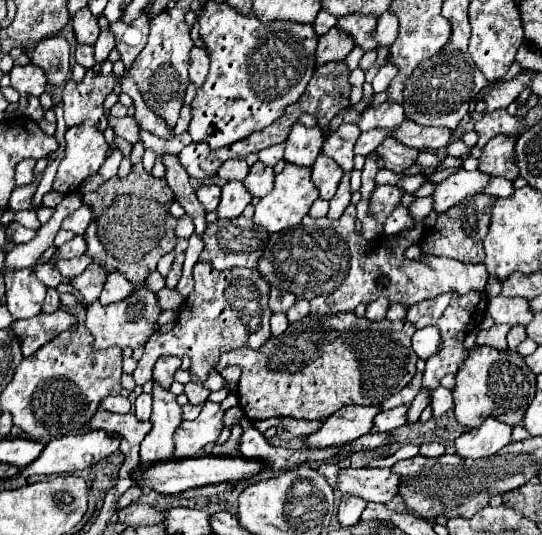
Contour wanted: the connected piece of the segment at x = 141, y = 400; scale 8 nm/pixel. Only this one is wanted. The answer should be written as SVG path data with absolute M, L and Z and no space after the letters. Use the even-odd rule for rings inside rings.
M142 393L134 401L134 415L140 421L148 421L150 419L150 413L152 413L152 393Z

